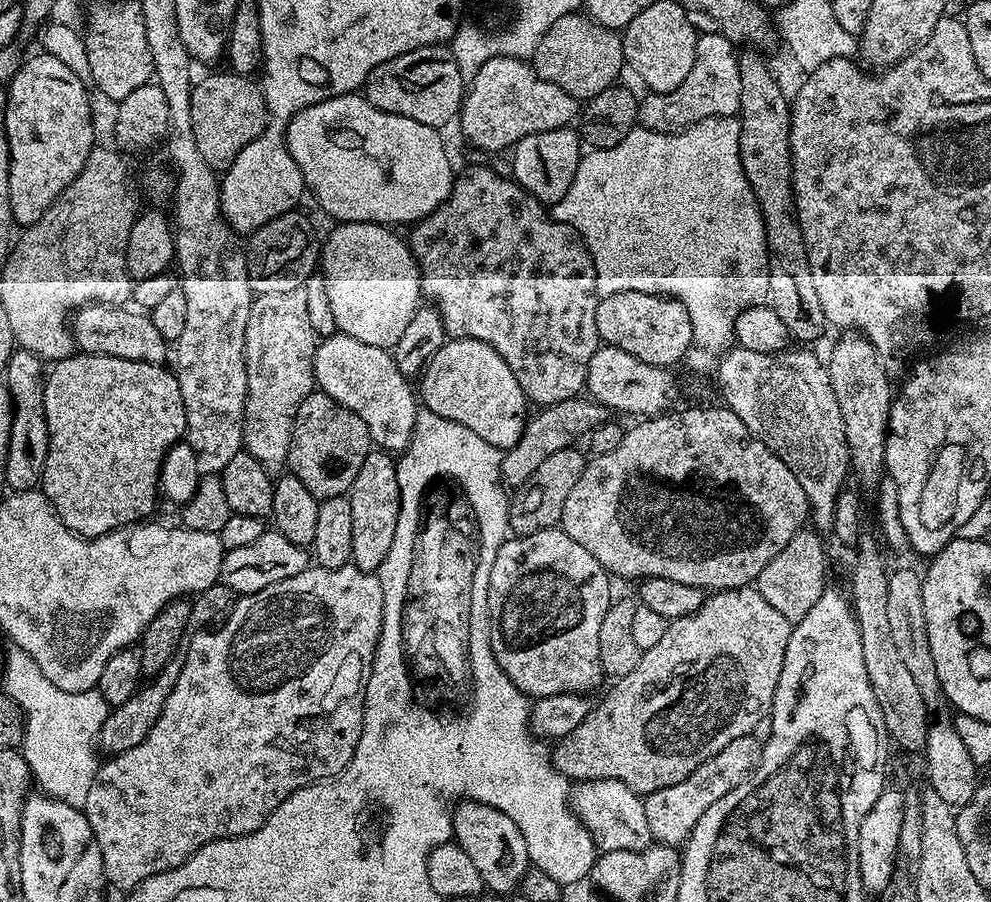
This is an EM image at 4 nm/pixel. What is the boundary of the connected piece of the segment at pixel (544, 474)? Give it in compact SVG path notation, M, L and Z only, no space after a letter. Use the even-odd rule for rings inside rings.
M573 446L566 450L558 450L558 454L550 454L521 488L515 489L508 506L508 526L517 536L534 534L538 530L555 528L562 518L562 506L566 506L566 497L570 494L574 482L582 474L586 456L579 452L579 447Z

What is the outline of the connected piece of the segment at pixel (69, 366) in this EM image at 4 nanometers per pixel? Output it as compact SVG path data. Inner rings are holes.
M73 354L65 360L55 361L56 368L47 373L44 382L44 405L46 406L46 426L48 427L48 453L42 491L46 499L54 506L56 515L71 532L85 538L104 536L107 532L117 532L130 524L144 522L156 508L156 496L160 486L160 467L166 455L175 444L181 443L186 432L186 406L182 406L182 394L178 390L178 378L171 367L164 364L138 362L113 356L94 356L91 354Z

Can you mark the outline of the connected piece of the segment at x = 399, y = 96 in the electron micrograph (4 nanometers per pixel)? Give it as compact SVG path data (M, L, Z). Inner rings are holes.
M439 44L398 54L398 58L382 62L382 66L374 66L362 85L364 99L378 106L378 110L412 118L439 130L444 128L443 124L457 119L465 91L466 78L458 70L458 62L447 47Z

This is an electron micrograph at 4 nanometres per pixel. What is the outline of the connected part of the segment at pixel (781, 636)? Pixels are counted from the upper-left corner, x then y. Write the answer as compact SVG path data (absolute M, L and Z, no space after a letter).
M755 587L713 591L697 612L686 618L671 621L666 634L662 634L660 641L655 646L650 646L650 650L641 652L638 666L634 666L634 670L630 674L619 677L613 683L616 685L605 694L604 701L597 708L595 705L589 710L586 718L582 718L582 723L558 741L551 749L553 766L557 772L567 776L572 782L617 780L630 786L630 790L641 794L662 790L666 786L674 786L674 782L682 782L682 778L686 778L691 772L698 770L698 766L702 766L702 762L706 762L706 758L714 758L714 754L718 754L718 750L722 750L722 746L734 742L734 738L753 735L757 731L755 728L759 726L760 719L763 716L765 719L771 713L774 690L778 690L778 674L782 674L782 662L786 658L786 646L790 642L793 627L790 621L782 618L782 614L778 614L778 610L774 610L774 606L770 606L770 602L766 602L766 598L762 598L762 594L757 592Z

